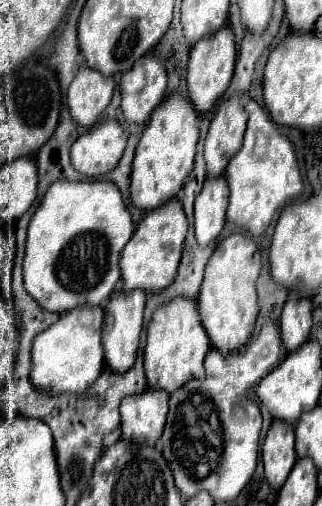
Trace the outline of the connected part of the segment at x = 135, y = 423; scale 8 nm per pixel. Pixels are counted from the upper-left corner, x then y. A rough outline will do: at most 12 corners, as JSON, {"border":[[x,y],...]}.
{"border":[[166,390],[120,404],[122,438],[154,444],[164,430]]}

